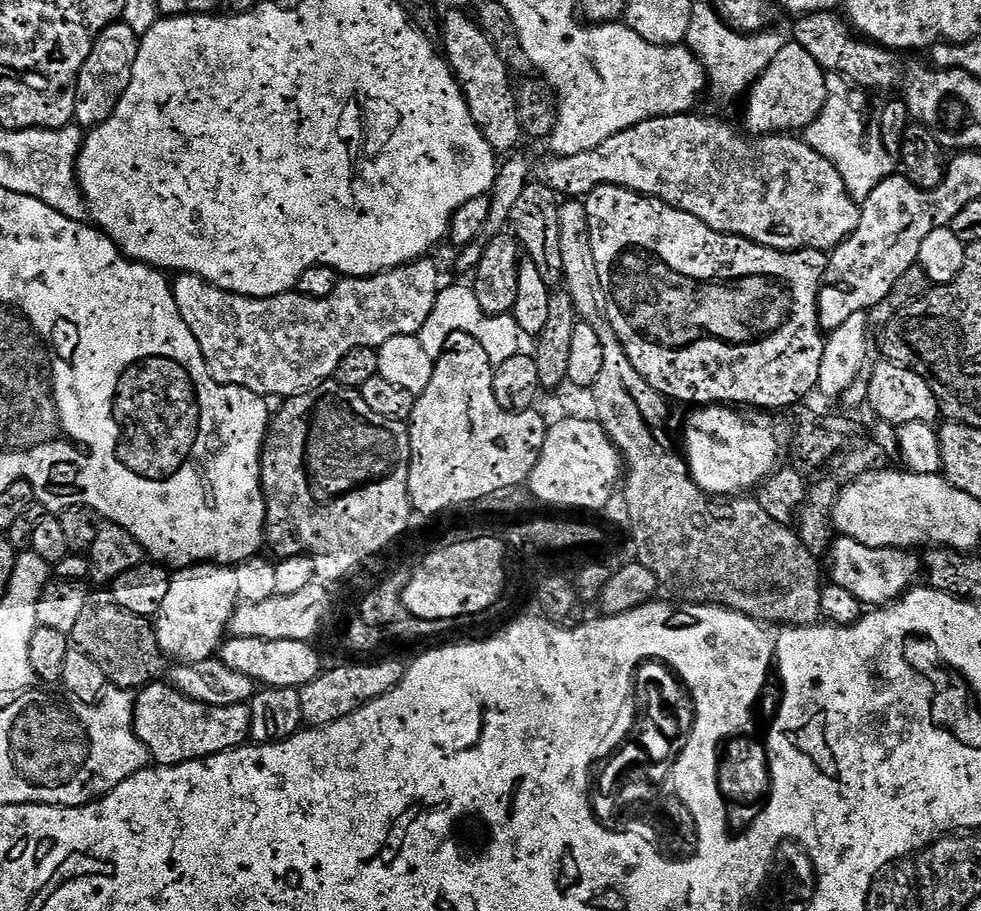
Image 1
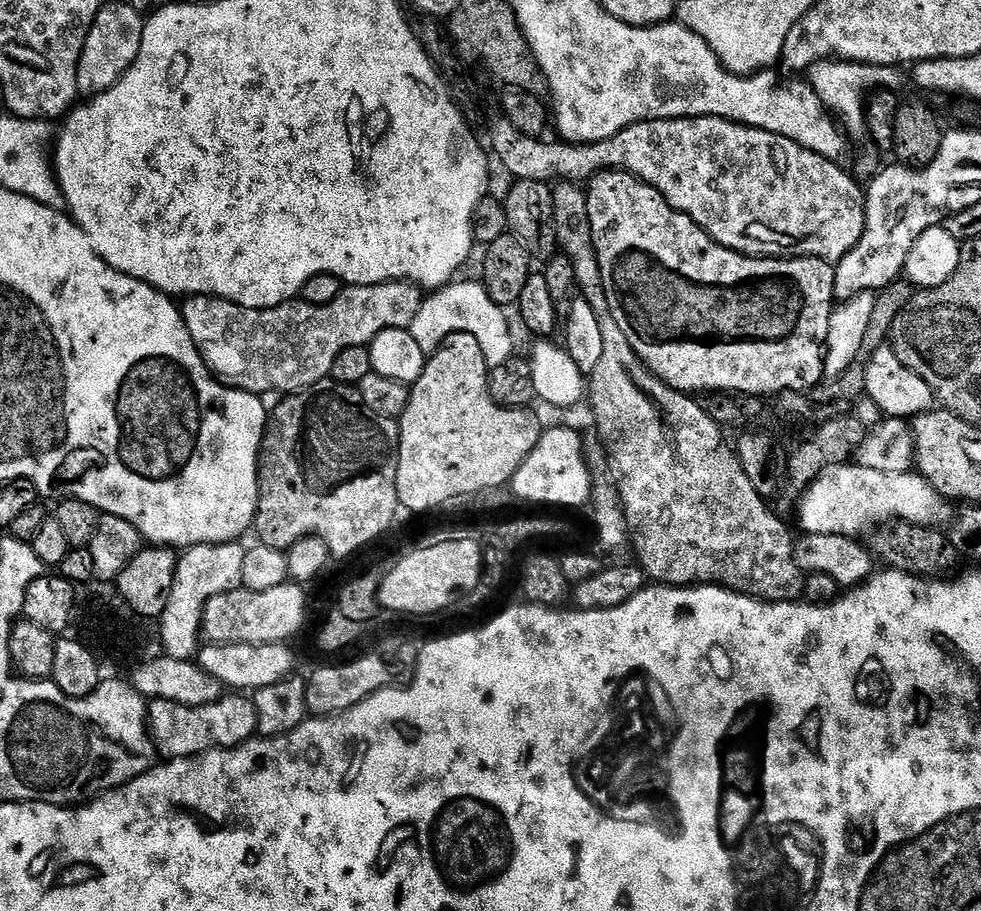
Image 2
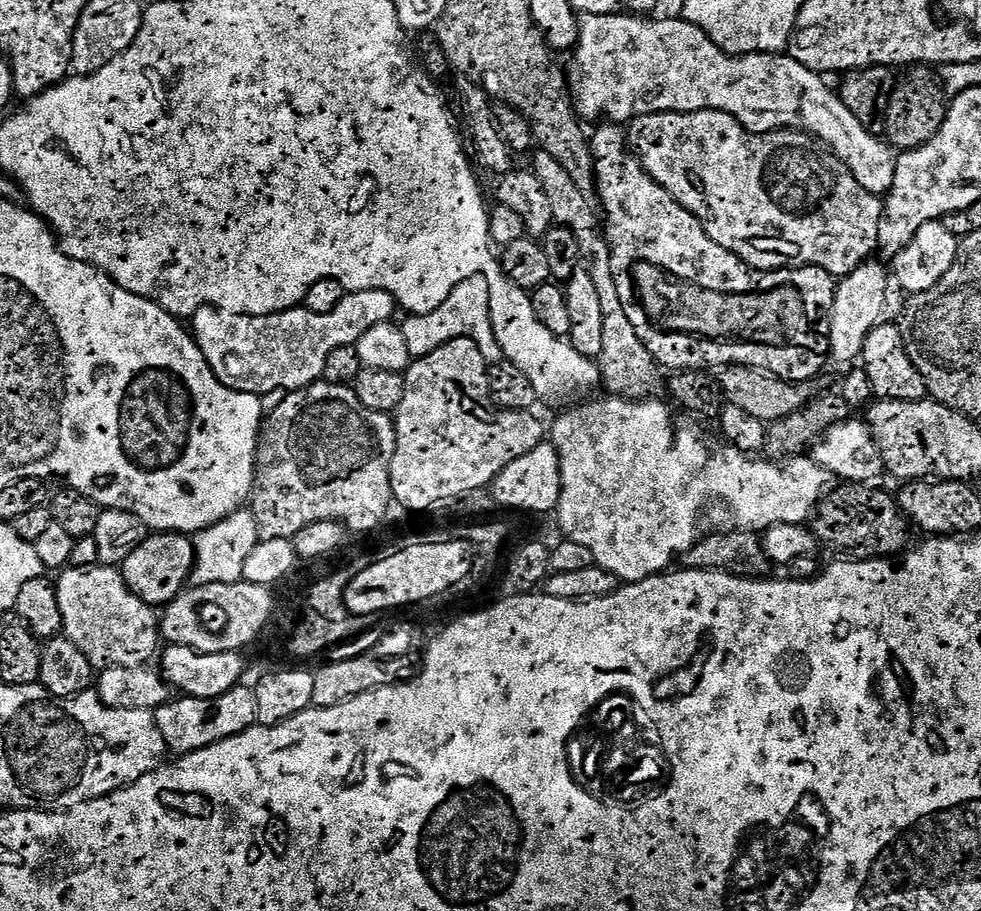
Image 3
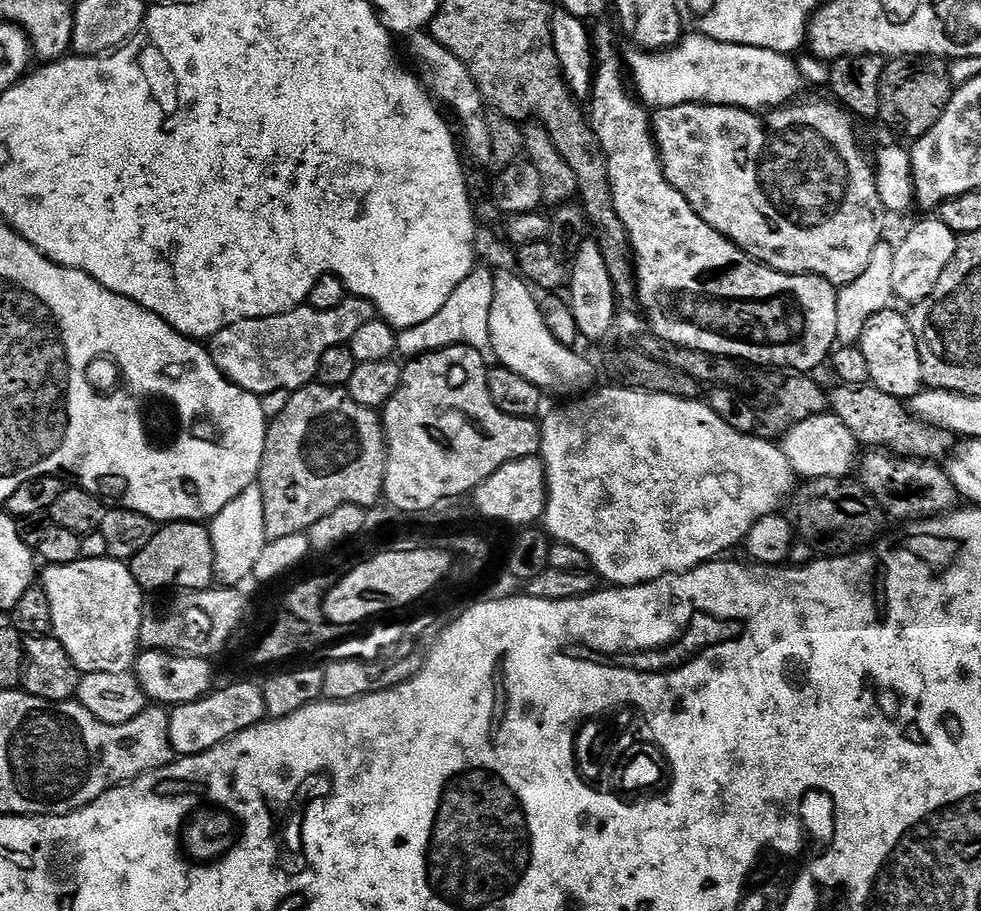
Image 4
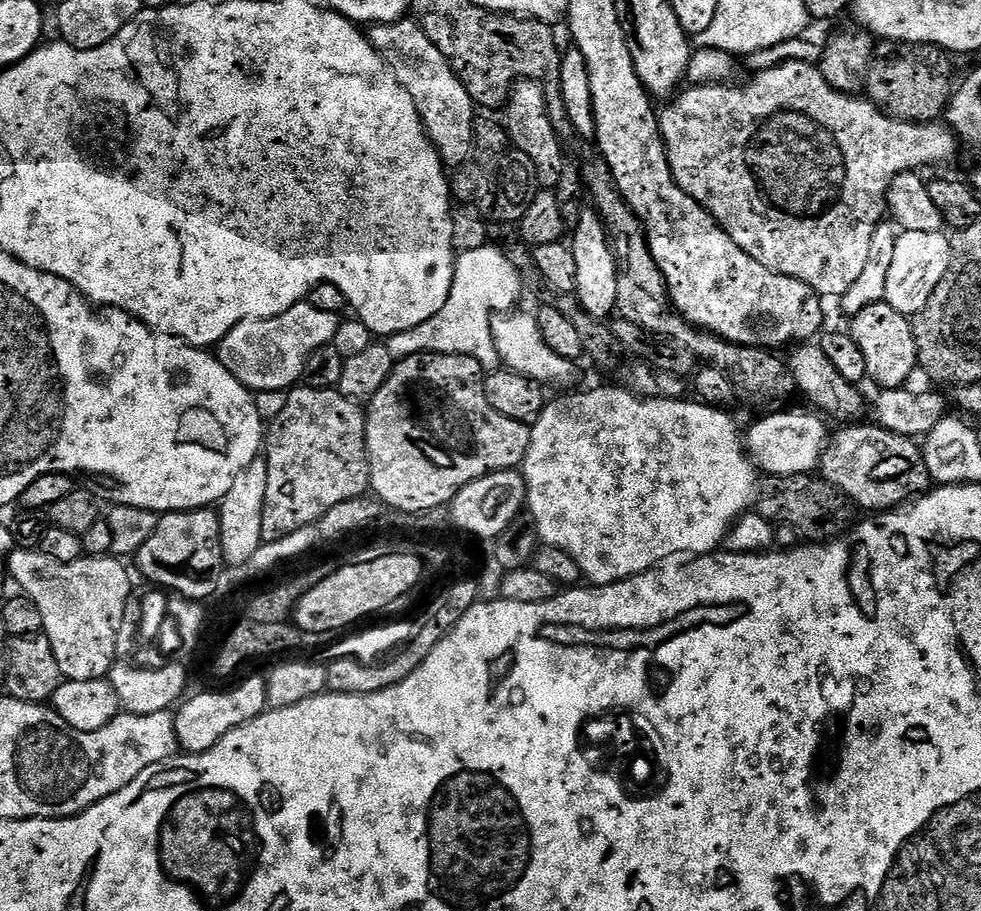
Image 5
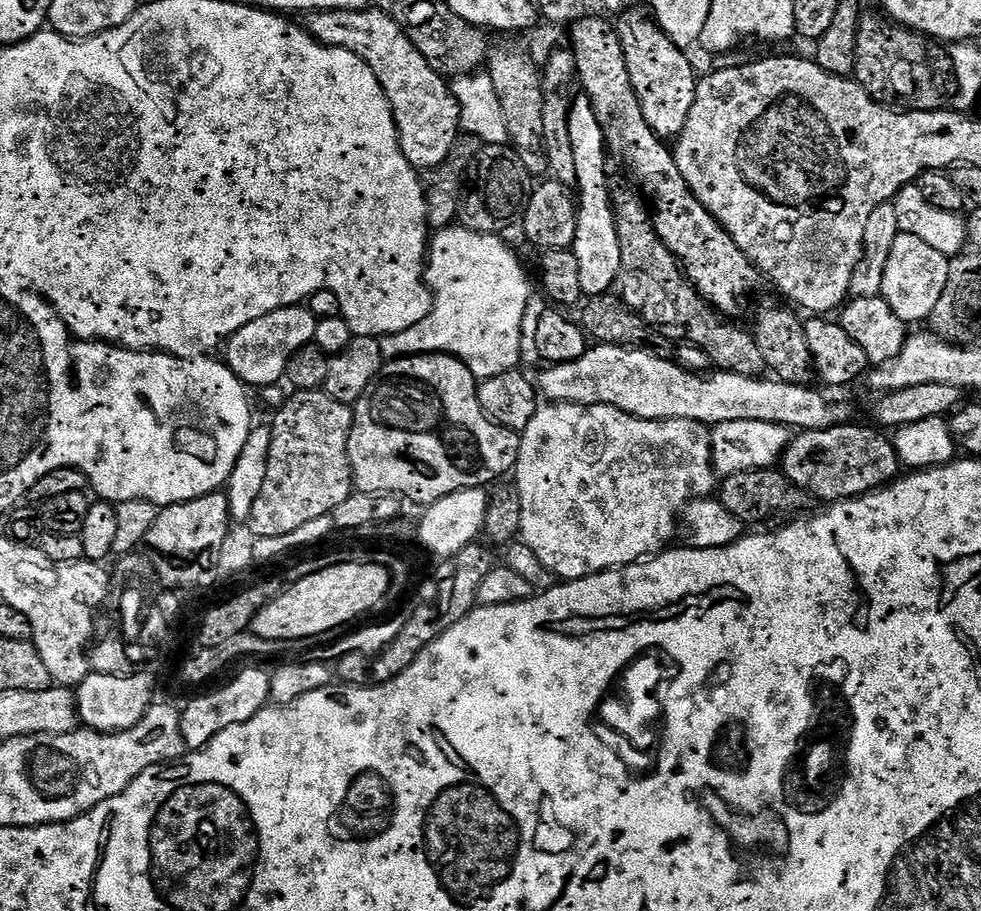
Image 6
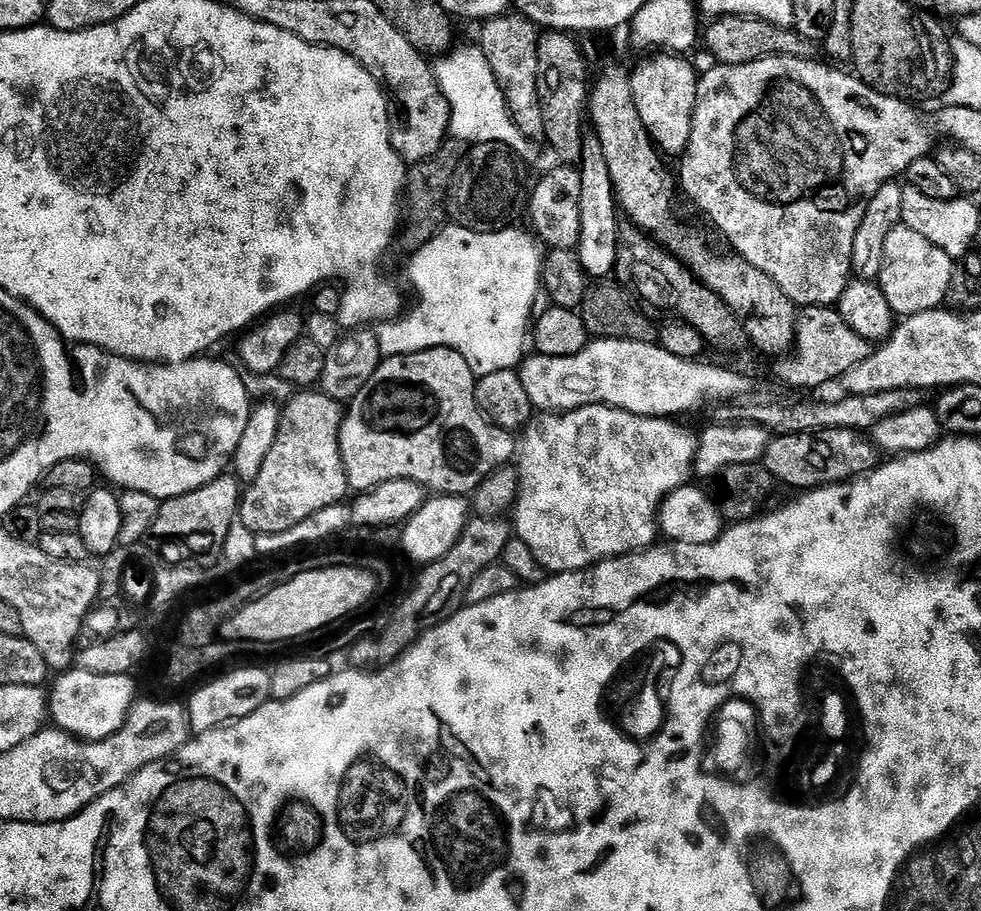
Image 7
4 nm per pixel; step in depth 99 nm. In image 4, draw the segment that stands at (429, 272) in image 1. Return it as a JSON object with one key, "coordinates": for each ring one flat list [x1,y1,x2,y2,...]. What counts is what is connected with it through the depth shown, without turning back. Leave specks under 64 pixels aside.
{"coordinates":[[346,298,342,306,325,312,301,306,266,320,243,320,212,337,212,360,221,374,242,390,261,398,275,392,291,394,313,383,318,362,326,350,347,345,373,319,374,308,367,300]]}

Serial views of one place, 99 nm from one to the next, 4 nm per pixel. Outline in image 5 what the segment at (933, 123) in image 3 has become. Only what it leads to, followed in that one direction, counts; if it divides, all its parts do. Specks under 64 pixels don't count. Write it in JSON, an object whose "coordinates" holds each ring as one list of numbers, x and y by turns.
{"coordinates":[[880,42,875,45,875,59,869,66,867,99,893,120,905,120,907,124,931,124,939,121,948,111,949,101,954,95,949,53,943,48,933,48,930,44,916,44,916,58,920,58,918,62,898,62,898,58,892,56,896,56,896,50,892,54,892,42]]}

